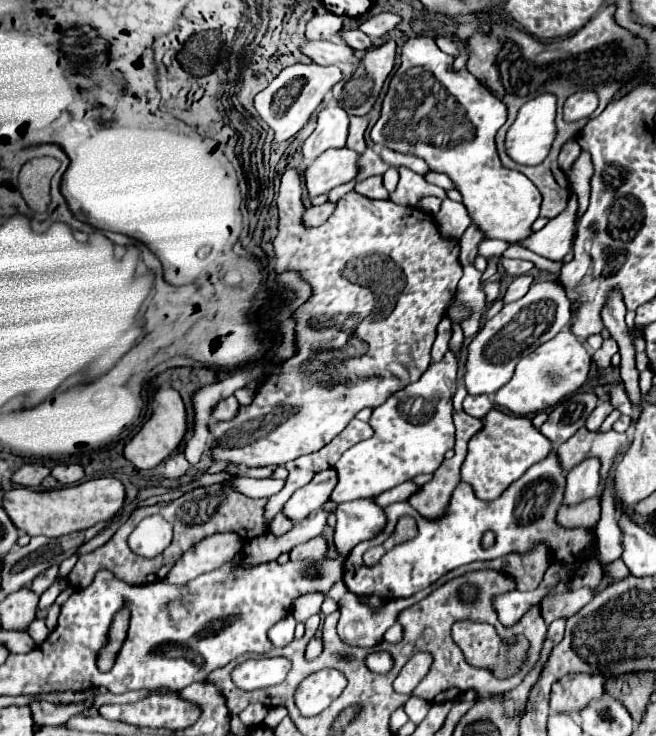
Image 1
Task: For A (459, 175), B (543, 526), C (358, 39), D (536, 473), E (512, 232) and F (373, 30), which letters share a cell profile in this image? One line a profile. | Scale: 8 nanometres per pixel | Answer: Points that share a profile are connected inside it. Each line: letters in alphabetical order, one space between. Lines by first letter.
A E
B D
C
F

